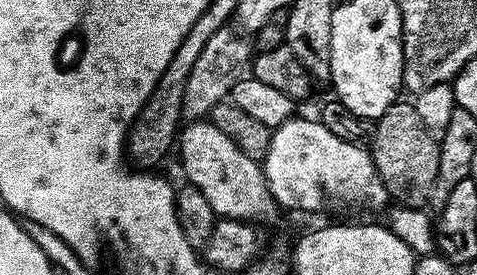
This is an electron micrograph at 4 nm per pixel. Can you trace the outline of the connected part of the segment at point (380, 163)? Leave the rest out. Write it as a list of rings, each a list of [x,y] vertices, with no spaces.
[[[409,100],[395,101],[382,117],[374,121],[374,137],[368,150],[374,158],[377,177],[398,205],[426,209],[431,204],[432,187],[440,167],[439,144],[439,138],[424,127],[420,115],[416,115],[416,107]]]

